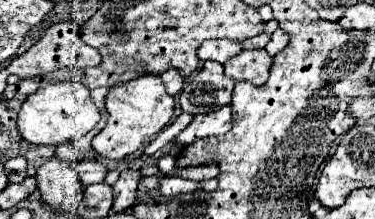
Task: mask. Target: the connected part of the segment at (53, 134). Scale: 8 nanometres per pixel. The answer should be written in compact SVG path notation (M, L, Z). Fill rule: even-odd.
M61 81L61 83L47 83L35 95L29 95L19 109L17 115L17 129L19 135L33 145L61 145L67 141L77 141L87 131L91 131L101 119L99 109L91 101L89 89L75 81Z

